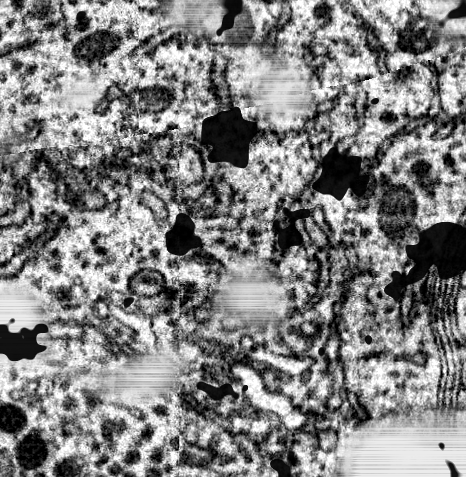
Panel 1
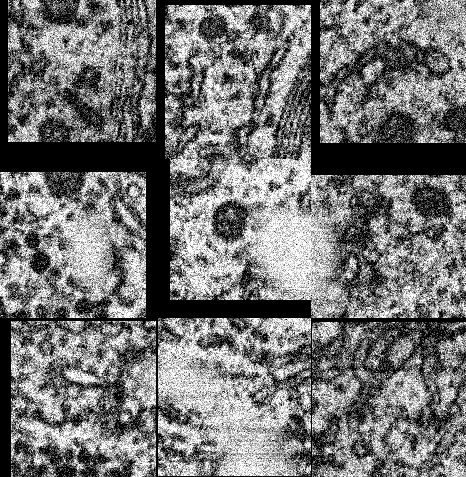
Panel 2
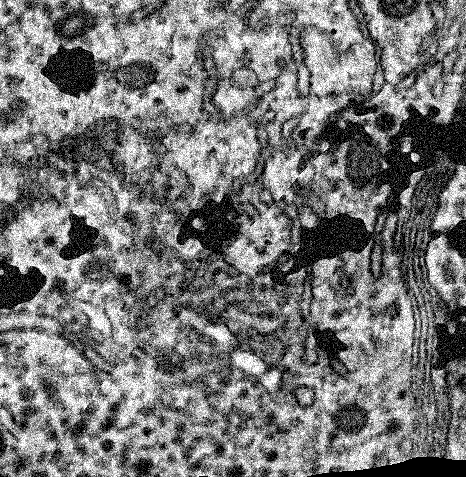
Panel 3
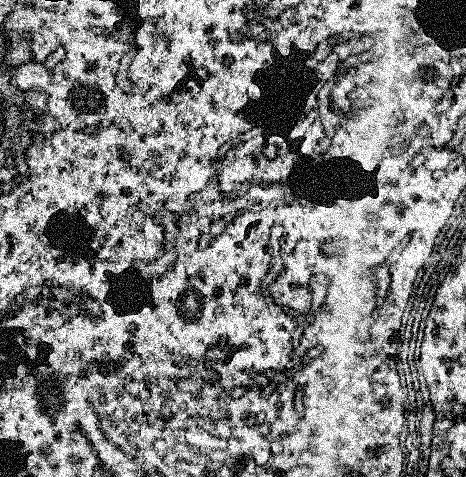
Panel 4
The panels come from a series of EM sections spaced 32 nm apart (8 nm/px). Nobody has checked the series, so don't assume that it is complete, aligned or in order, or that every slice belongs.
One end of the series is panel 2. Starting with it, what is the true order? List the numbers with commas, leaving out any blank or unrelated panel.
2, 4, 3, 1

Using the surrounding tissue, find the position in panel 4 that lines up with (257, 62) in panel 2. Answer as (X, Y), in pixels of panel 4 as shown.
(375, 257)

